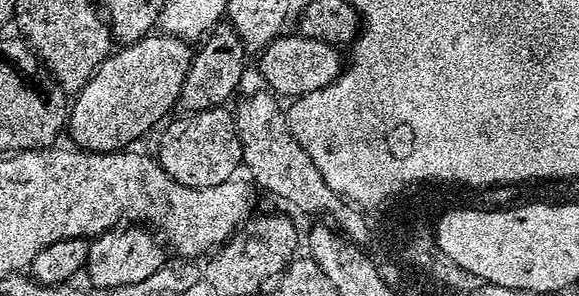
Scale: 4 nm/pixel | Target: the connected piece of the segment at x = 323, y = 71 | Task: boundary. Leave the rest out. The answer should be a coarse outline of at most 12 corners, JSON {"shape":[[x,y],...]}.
{"shape":[[290,32],[261,53],[279,99],[305,99],[344,74],[339,47]]}

